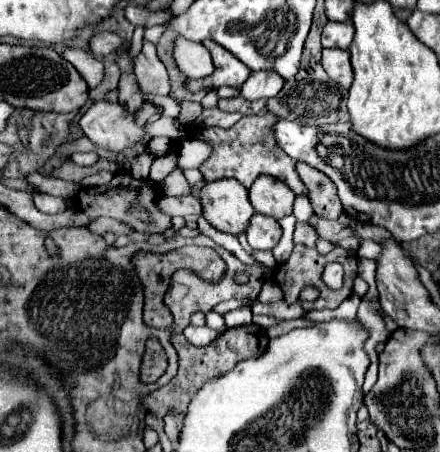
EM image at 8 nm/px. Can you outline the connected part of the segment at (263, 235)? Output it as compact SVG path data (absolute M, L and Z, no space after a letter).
M254 215L250 219L250 227L246 235L248 235L248 243L252 245L252 249L274 249L282 237L282 227L272 217Z

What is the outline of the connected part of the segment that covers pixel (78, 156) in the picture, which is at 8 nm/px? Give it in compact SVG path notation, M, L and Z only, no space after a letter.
M74 153L72 157L70 157L76 165L84 165L84 167L90 167L90 165L94 165L100 157L96 155L96 153Z

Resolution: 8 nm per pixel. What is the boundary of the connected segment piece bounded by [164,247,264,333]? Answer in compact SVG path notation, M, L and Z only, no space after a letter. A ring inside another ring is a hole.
M218 249L220 251L220 255L224 257L224 261L226 261L226 265L228 265L228 271L226 271L226 275L222 277L222 281L218 281L218 283L208 283L208 281L202 281L200 277L196 277L192 271L188 271L188 269L180 269L180 271L176 271L174 275L172 275L172 281L170 281L170 289L168 289L168 293L166 293L166 297L164 297L164 303L166 303L166 307L172 311L172 315L174 315L174 331L176 333L180 333L188 323L190 323L190 317L192 317L192 313L196 313L196 311L212 311L212 307L214 305L218 305L218 303L222 303L222 301L228 301L228 299L256 299L258 297L258 293L260 293L260 287L262 287L262 281L264 281L264 277L262 277L262 271L260 269L256 269L256 267L246 267L244 263L240 263L230 251L226 251L226 249ZM236 271L248 271L248 285L240 285L240 283L236 283L234 281L234 275L236 275Z

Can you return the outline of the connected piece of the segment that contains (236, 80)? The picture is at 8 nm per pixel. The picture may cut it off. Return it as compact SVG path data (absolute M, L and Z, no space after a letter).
M204 41L206 49L210 51L212 55L212 61L214 61L214 73L208 77L208 79L196 79L196 81L188 81L188 87L192 91L198 91L198 89L218 89L222 85L230 85L230 87L240 87L248 75L250 75L250 67L246 67L242 61L238 61L230 51L226 51L224 47L216 45L214 41Z

